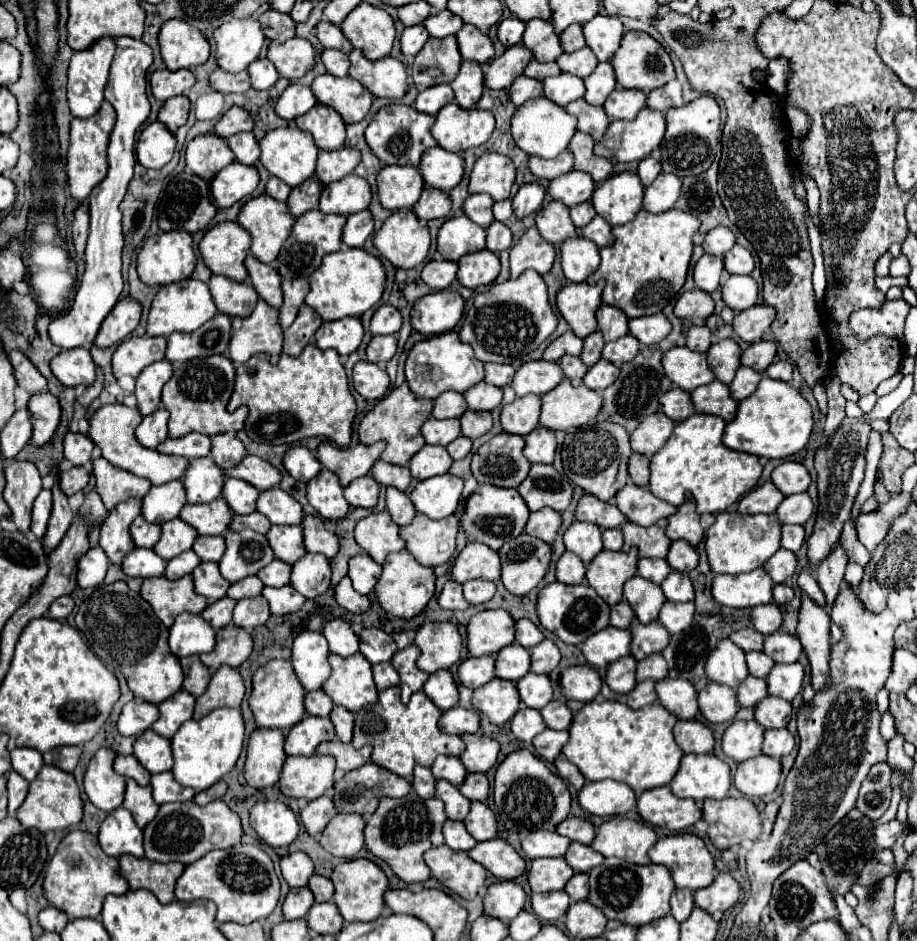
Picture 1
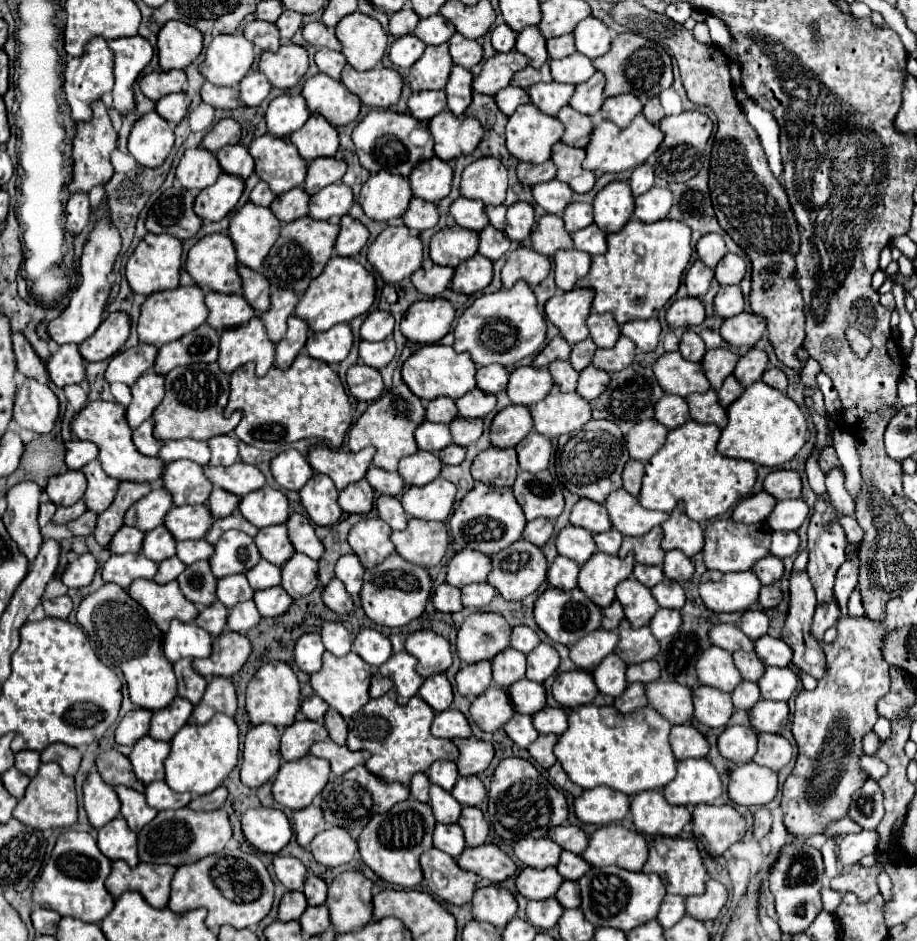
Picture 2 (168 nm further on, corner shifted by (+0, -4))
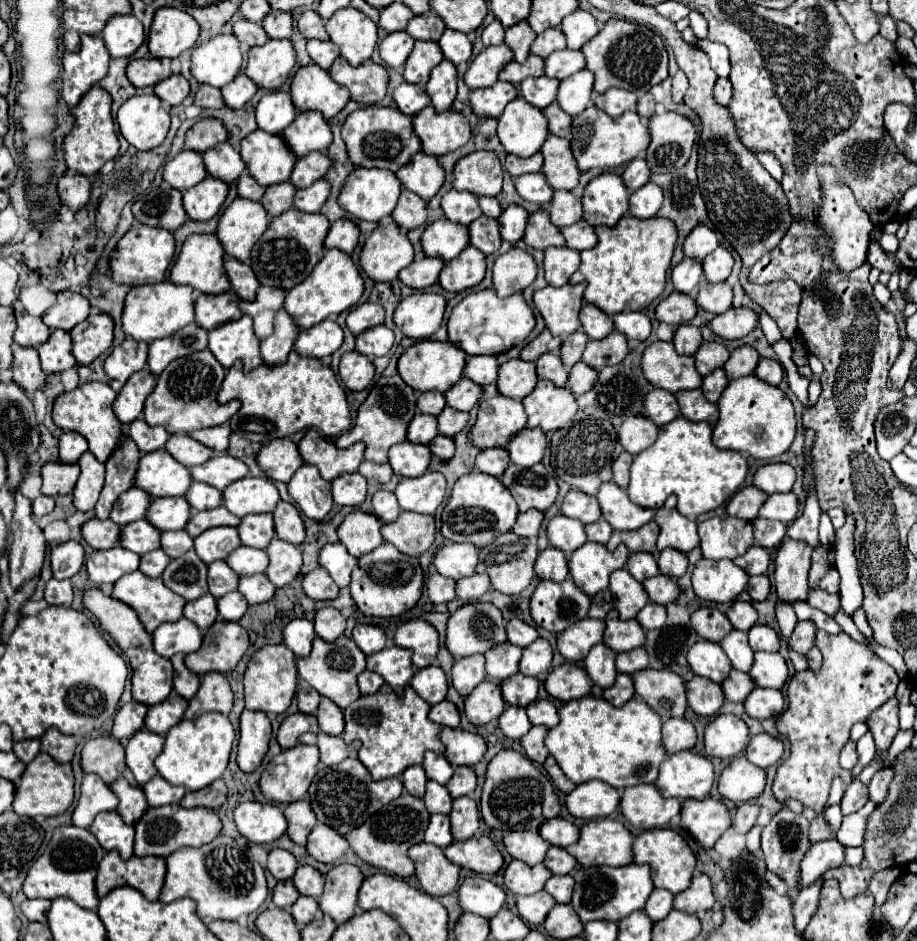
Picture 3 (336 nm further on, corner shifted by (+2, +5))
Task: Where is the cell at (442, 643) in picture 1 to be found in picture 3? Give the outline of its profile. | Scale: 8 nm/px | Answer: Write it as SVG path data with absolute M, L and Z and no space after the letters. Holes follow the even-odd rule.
M408 620L396 628L394 642L400 648L410 648L414 652L412 662L416 668L426 668L436 662L438 654L438 632L432 624L424 620Z

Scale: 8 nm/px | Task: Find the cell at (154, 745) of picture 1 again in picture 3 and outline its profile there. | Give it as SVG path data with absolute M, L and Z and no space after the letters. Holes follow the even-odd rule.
M146 728L138 730L126 746L126 764L132 770L136 782L142 786L158 774L154 760L164 748L164 736L154 734Z

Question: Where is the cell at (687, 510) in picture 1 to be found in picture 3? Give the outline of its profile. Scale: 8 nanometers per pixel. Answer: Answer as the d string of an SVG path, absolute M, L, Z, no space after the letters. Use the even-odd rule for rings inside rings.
M670 496L662 508L656 510L654 516L656 524L660 526L658 536L658 550L664 548L676 548L684 554L688 554L698 544L698 532L696 522L682 516L676 508L676 496Z

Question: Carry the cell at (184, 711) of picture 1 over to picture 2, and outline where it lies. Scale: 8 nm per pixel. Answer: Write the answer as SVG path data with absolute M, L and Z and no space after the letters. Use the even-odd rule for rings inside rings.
M176 697L168 707L152 715L150 737L158 741L170 741L176 735L176 731L186 725L190 715L192 715L192 703L182 697Z

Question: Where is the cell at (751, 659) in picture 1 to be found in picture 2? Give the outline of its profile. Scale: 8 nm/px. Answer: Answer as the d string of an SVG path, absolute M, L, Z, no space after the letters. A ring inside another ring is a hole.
M736 651L732 653L732 659L734 659L734 665L738 667L742 679L746 681L758 681L764 673L764 665L762 661L756 657L754 651Z

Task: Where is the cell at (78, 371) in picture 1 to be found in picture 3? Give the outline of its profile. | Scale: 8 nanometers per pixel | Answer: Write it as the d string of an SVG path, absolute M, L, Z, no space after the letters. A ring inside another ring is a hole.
M52 332L48 342L44 342L38 348L42 370L46 374L56 374L64 372L68 368L76 368L76 358L72 354L72 344L70 344L70 334L68 332Z

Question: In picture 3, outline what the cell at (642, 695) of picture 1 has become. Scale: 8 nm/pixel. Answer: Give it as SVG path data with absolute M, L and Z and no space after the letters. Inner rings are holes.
M618 674L616 684L608 690L604 690L604 698L614 704L614 706L622 706L626 704L630 698L634 698L634 680L628 674Z

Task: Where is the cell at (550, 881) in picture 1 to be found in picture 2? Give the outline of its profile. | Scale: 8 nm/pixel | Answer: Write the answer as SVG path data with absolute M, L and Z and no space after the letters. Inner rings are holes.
M524 867L520 869L518 877L516 877L516 891L526 897L526 899L548 899L554 897L558 887L562 885L562 875L554 869L532 869L532 867Z

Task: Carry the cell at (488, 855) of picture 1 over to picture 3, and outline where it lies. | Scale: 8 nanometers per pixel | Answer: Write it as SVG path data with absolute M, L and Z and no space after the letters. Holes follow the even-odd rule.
M476 834L464 842L452 842L448 848L444 848L444 854L450 862L462 868L470 868L476 874L492 876L504 864L504 858L498 852L496 844L484 834Z

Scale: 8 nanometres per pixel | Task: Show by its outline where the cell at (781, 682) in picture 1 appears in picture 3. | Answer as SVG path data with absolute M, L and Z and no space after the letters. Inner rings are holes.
M758 652L750 676L760 688L782 688L788 680L788 664L780 654Z

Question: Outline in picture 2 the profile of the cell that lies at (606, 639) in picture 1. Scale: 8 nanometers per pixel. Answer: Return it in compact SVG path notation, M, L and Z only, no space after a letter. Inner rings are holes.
M598 629L598 633L588 633L582 641L570 645L570 659L582 671L594 671L594 667L614 651L618 643L616 631Z

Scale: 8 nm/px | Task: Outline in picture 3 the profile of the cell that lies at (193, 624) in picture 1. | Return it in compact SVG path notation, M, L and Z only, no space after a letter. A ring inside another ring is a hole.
M180 618L176 622L164 622L158 626L154 636L154 648L160 656L174 656L174 654L190 654L202 646L202 632L196 624L188 618Z

